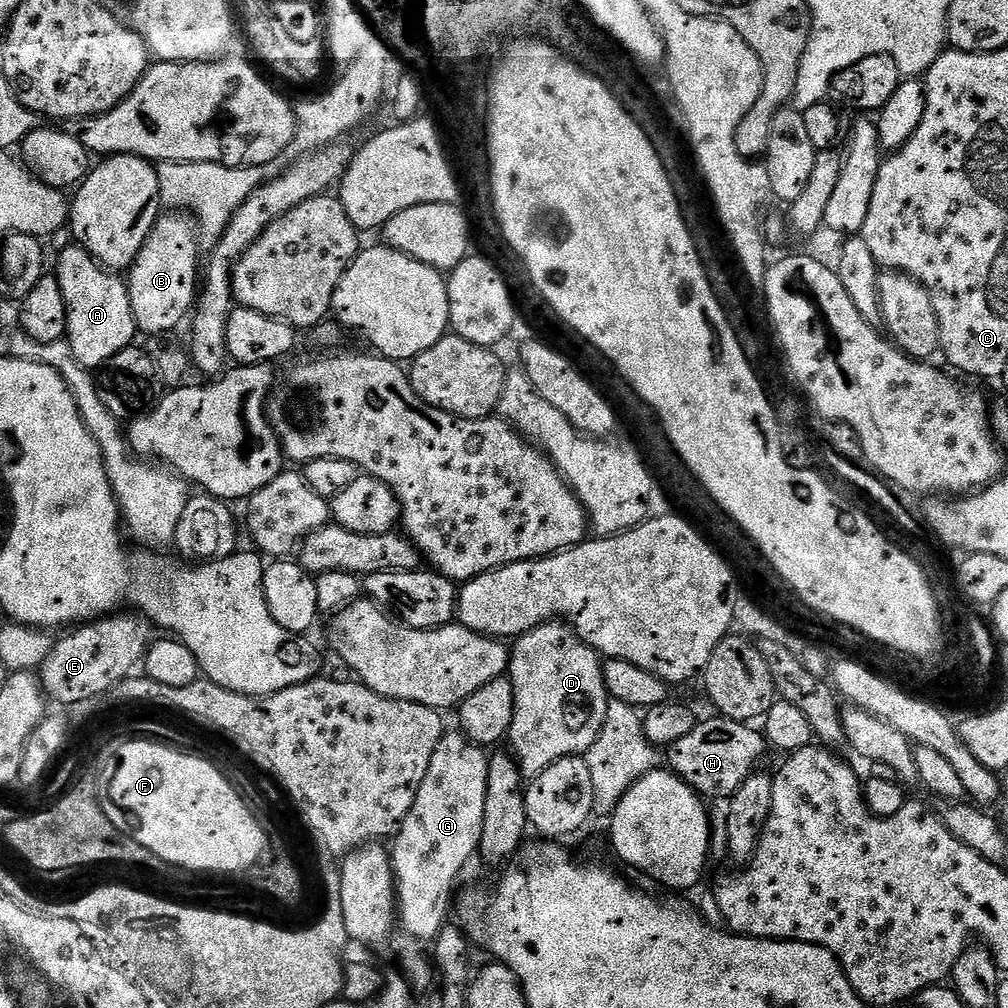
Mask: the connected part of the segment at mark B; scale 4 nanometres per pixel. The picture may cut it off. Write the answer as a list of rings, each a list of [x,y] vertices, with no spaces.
[[[184,214],[161,215],[126,276],[130,310],[137,329],[145,337],[175,333],[176,327],[184,319],[184,323],[189,319],[198,300],[198,265],[201,260],[202,248],[193,221]]]

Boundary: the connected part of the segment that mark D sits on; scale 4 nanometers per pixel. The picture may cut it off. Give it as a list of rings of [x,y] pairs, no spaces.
[[[540,624],[534,630],[515,637],[510,648],[507,675],[514,686],[514,722],[508,731],[506,744],[525,778],[542,774],[542,770],[567,756],[583,757],[594,746],[606,720],[610,701],[604,681],[604,665],[600,653],[594,651],[567,624]]]

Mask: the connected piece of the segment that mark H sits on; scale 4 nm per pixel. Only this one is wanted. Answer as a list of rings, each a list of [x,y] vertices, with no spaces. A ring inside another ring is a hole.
[[[722,715],[715,719],[701,719],[690,734],[678,738],[678,742],[666,749],[667,767],[701,797],[711,799],[732,797],[738,786],[761,767],[760,759],[766,749],[764,734],[759,727],[743,720],[727,720]]]

